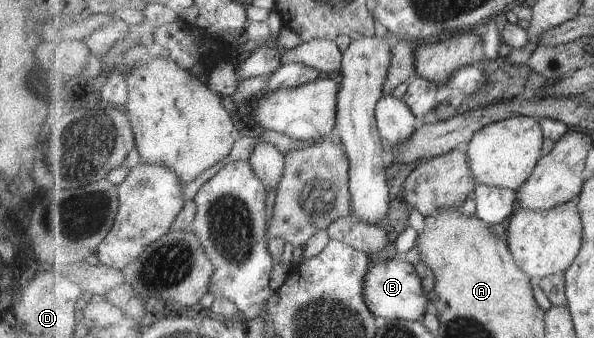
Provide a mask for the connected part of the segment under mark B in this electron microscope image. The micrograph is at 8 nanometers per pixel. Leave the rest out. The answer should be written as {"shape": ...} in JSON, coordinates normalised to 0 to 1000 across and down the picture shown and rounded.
{"shape":[[[668,754],[655,766],[630,772],[625,796],[620,796],[618,831],[613,855],[614,891],[620,911],[633,932],[648,941],[652,950],[709,947],[717,929],[717,899],[724,888],[727,870],[717,873],[710,852],[710,825],[702,808],[699,787],[690,775],[682,775],[677,760]]]}

